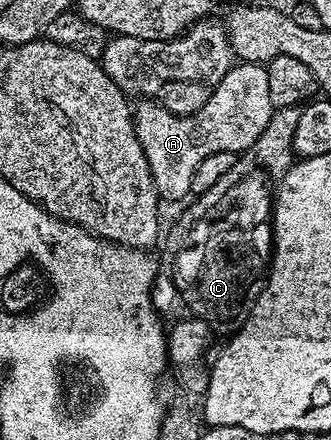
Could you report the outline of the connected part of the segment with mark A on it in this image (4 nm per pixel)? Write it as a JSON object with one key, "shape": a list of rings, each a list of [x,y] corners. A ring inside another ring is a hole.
{"shape":[[[237,63],[229,70],[227,76],[210,92],[207,103],[196,115],[191,117],[175,117],[156,100],[145,99],[136,106],[132,114],[133,126],[137,132],[139,143],[143,147],[143,155],[147,155],[147,167],[151,167],[151,179],[157,188],[158,198],[177,201],[180,197],[192,194],[191,181],[199,163],[210,158],[215,152],[233,152],[240,155],[244,149],[249,149],[259,135],[263,135],[263,127],[273,114],[271,91],[267,89],[267,71],[261,63]]]}

